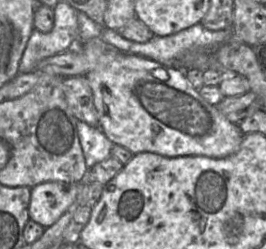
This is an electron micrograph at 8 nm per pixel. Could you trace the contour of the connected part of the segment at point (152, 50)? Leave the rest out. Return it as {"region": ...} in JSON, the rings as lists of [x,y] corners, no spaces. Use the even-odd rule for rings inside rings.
{"region":[[[201,23],[193,25],[185,30],[179,31],[175,34],[168,36],[153,36],[148,42],[138,43],[130,41],[123,37],[117,30],[111,28],[104,28],[101,33],[101,39],[106,43],[112,44],[121,52],[127,52],[135,54],[141,57],[154,60],[166,66],[178,66],[180,67],[184,57],[197,49],[209,49],[217,50],[217,48],[224,43],[233,35],[232,28],[212,31],[206,29]]]}

